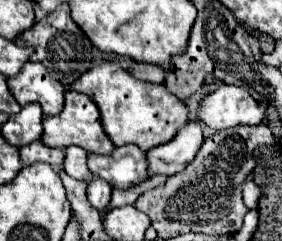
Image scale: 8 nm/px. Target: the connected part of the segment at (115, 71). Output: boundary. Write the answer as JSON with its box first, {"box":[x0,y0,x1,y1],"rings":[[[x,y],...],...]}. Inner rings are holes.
{"box":[72,62,188,152],"rings":[[[104,62],[90,72],[84,72],[72,86],[72,90],[90,96],[102,116],[102,126],[114,146],[136,144],[140,150],[148,152],[154,146],[170,142],[176,132],[188,122],[188,108],[186,104],[172,96],[162,84],[146,84],[132,78],[126,70],[112,62]]]}

